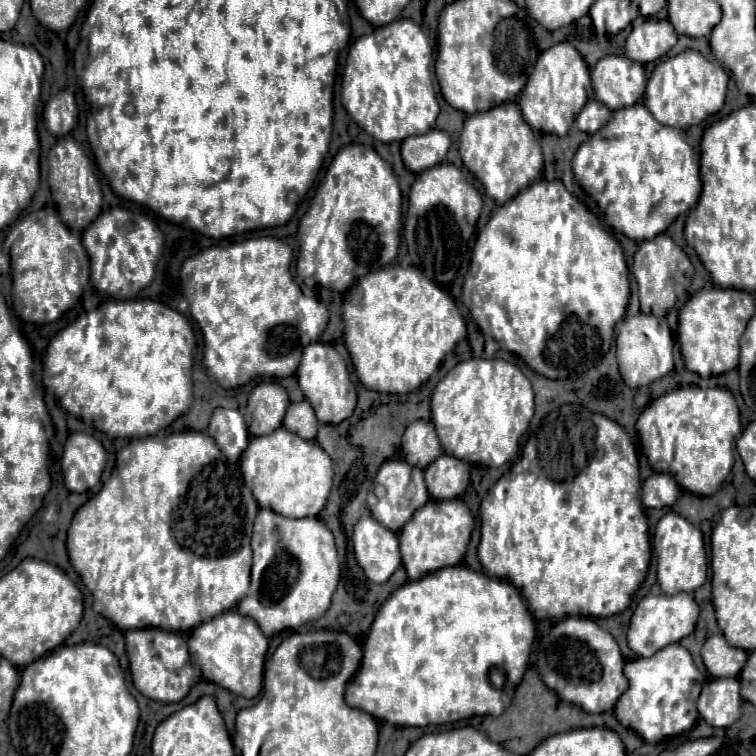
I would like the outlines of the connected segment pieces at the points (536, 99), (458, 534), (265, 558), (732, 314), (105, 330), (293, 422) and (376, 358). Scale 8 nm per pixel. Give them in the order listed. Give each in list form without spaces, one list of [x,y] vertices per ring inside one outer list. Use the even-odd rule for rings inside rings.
[[[561,42],[545,50],[535,62],[535,68],[519,96],[519,108],[523,112],[523,118],[533,130],[565,136],[575,116],[589,98],[591,98],[589,66],[569,42]]]
[[[429,500],[419,508],[419,512],[415,512],[415,516],[399,530],[399,550],[409,580],[419,580],[439,568],[461,564],[473,526],[475,518],[463,500]]]
[[[259,510],[251,548],[251,588],[237,610],[251,616],[265,636],[273,636],[285,628],[299,628],[319,620],[327,612],[340,579],[340,562],[333,534],[321,520],[291,520],[273,510]]]
[[[703,288],[693,294],[679,312],[677,340],[687,370],[709,378],[737,368],[739,338],[745,332],[749,318],[755,314],[755,298],[749,292]]]
[[[147,299],[131,300],[105,300],[99,308],[92,311],[82,312],[78,318],[64,328],[62,331],[49,342],[47,346],[47,356],[43,362],[43,384],[51,388],[59,400],[59,404],[71,412],[73,416],[81,418],[83,422],[95,426],[95,429],[105,432],[109,438],[143,438],[151,436],[161,428],[167,428],[173,420],[177,420],[183,412],[191,408],[193,402],[193,382],[191,382],[191,366],[193,366],[193,348],[196,346],[195,334],[191,330],[191,324],[185,316],[179,312],[171,310],[161,302]]]
[[[307,400],[291,404],[287,408],[283,428],[305,440],[313,440],[317,434],[317,418],[311,404],[307,404]]]
[[[389,264],[379,272],[369,272],[347,290],[343,300],[343,324],[345,346],[351,354],[359,380],[369,390],[387,394],[415,392],[439,368],[445,354],[451,352],[457,346],[457,342],[467,336],[465,322],[449,292],[438,283],[427,280],[427,276],[419,272],[419,268],[403,268],[399,264]]]

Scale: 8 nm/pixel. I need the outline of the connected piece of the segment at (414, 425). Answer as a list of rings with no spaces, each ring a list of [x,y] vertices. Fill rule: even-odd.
[[[427,420],[411,422],[403,434],[401,452],[411,466],[419,466],[419,468],[427,468],[431,460],[439,458],[443,450],[433,422],[427,422]]]

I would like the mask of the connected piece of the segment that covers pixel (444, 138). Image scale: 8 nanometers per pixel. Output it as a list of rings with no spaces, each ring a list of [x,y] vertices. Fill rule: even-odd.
[[[429,130],[423,136],[409,136],[401,142],[401,156],[405,166],[419,174],[435,164],[441,164],[451,146],[451,138],[443,130]]]

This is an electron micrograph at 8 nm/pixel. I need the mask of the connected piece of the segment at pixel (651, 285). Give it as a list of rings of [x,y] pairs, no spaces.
[[[659,234],[653,240],[641,242],[633,260],[633,276],[639,286],[641,312],[653,314],[653,316],[665,316],[667,310],[677,302],[675,286],[689,288],[693,272],[695,270],[689,258],[685,256],[685,252],[667,234]]]

